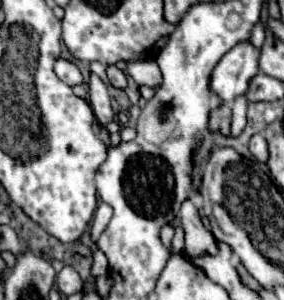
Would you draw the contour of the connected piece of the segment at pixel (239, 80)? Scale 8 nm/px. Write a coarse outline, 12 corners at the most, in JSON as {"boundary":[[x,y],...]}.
{"boundary":[[236,44],[212,72],[210,90],[230,102],[248,90],[260,50]]}

